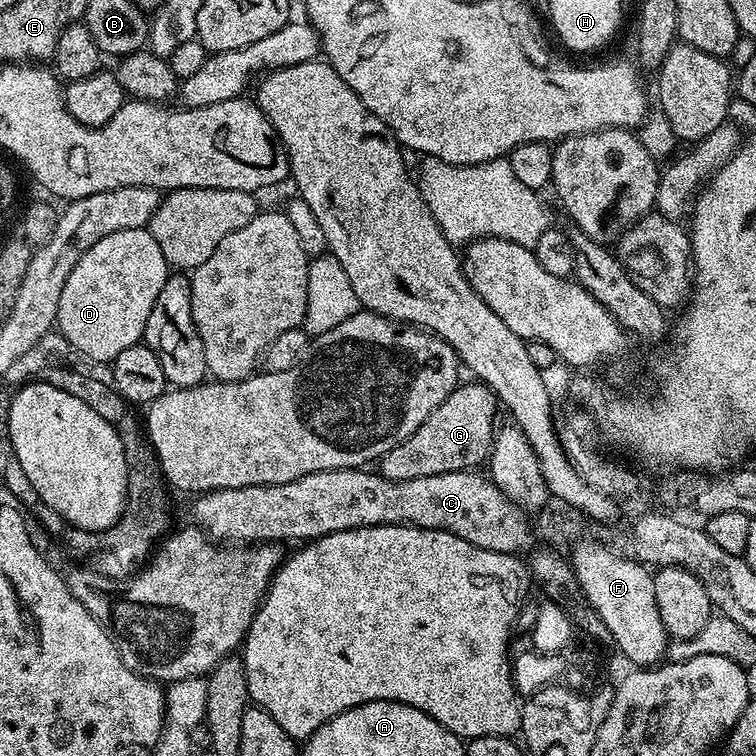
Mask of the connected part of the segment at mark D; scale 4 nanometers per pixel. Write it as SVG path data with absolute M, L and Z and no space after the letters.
M147 228L106 234L106 238L102 238L102 242L94 242L94 246L78 258L74 270L70 270L66 286L62 286L62 298L58 298L55 327L89 361L111 365L122 350L130 350L130 346L143 341L146 318L150 318L150 310L154 310L154 301L158 299L162 286L166 286L169 275L170 265Z

